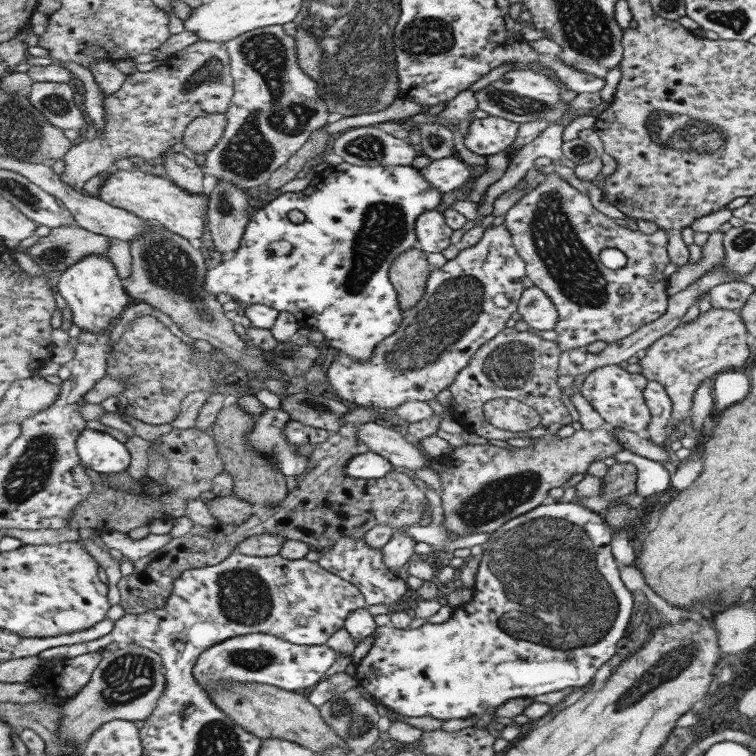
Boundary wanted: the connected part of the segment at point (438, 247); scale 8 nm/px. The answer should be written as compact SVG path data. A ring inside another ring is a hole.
M430 210L419 219L417 232L420 238L420 248L424 252L444 252L446 248L452 246L454 229L448 225L447 216L444 213Z

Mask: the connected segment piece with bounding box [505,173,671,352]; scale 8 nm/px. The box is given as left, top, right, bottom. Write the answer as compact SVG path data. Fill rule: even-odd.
M557 173L543 177L535 190L510 210L505 223L512 232L515 246L527 262L529 278L545 290L556 304L559 321L556 323L558 337L555 341L559 343L562 352L586 347L596 340L604 340L608 344L619 341L666 312L669 297L664 268L671 260L667 253L668 234L664 234L664 230L643 234L616 224L613 218L592 206L588 192L584 194L584 190L576 190L568 178L560 178ZM604 248L622 250L628 264L616 270L606 268L600 260L600 251Z

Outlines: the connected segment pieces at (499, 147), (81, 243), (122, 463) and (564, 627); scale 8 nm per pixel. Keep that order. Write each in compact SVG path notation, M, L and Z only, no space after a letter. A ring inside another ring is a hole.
M490 115L488 118L475 119L471 123L465 146L487 158L510 150L516 144L518 134L520 123Z
M64 226L54 229L27 251L46 273L65 272L84 257L108 254L112 239L81 226Z
M88 429L79 439L82 461L92 471L121 474L130 468L132 454L115 435Z
M549 502L538 508L532 510L531 513L523 514L522 516L515 518L514 521L507 522L502 528L499 528L496 532L492 533L492 538L487 544L484 546L484 553L482 554L480 561L481 567L479 573L477 574L477 582L475 583L476 596L474 600L462 606L462 608L458 608L457 611L454 611L454 616L452 620L448 620L443 622L442 624L434 624L434 623L426 623L417 629L401 629L396 628L393 624L388 626L378 626L376 632L378 633L375 636L374 643L372 644L372 649L368 653L368 655L360 661L357 666L357 675L356 679L359 681L361 685L363 685L373 696L375 701L378 701L379 704L386 706L388 709L403 715L405 717L422 717L422 716L430 716L445 720L452 720L452 718L463 718L468 719L472 718L472 720L479 719L477 725L472 727L478 727L479 729L488 729L492 724L498 724L497 720L500 715L498 715L498 708L502 708L504 704L508 704L510 700L514 700L514 698L520 697L535 697L540 696L540 694L550 694L550 692L556 692L556 690L564 690L564 688L568 688L568 686L585 686L594 678L594 674L596 674L596 670L604 664L604 662L608 662L614 654L616 654L616 644L620 642L620 640L624 637L624 632L626 632L626 628L628 628L628 620L630 620L630 616L632 616L632 610L634 610L634 598L632 598L632 594L626 590L626 586L622 584L622 580L620 580L620 574L618 574L618 566L616 566L616 561L614 560L614 556L612 556L612 550L610 550L610 536L612 536L612 530L606 526L606 522L598 516L598 513L594 514L594 512L590 512L590 510L586 510L584 506L580 506L580 504L556 504L554 502Z

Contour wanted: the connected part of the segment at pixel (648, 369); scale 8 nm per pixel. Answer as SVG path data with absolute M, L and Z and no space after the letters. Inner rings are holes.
M711 309L700 313L692 321L679 324L672 332L665 334L646 349L646 355L638 361L641 366L640 374L648 381L659 382L666 389L672 401L671 419L669 420L669 426L672 429L690 416L695 390L702 381L706 378L714 378L719 372L739 369L747 364L751 356L751 349L746 341L747 333L746 325L739 313L732 310Z

